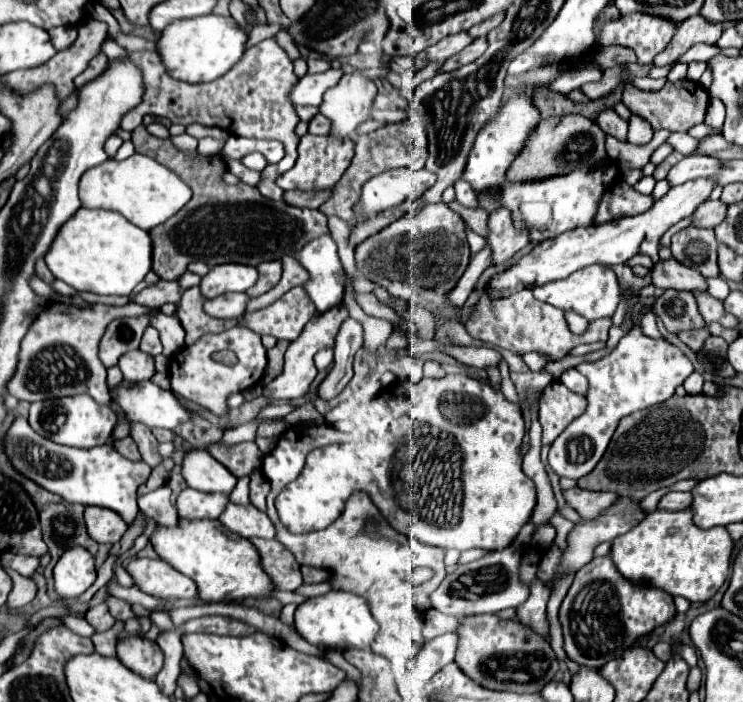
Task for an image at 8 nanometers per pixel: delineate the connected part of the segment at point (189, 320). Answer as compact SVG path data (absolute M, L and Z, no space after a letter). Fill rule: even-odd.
M199 286L195 288L187 288L181 296L181 302L177 304L177 312L175 316L181 320L187 336L185 336L185 344L195 344L203 334L219 334L223 330L233 328L239 320L219 320L213 318L209 314L205 314L203 310L203 294L199 290Z

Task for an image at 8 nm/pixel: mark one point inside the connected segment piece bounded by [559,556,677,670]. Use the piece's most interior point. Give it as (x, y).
(602, 615)

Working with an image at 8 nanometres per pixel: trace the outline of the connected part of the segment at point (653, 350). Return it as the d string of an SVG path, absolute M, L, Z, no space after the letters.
M637 320L633 330L619 340L617 348L609 356L597 362L583 362L577 370L589 380L587 408L557 436L549 450L549 466L555 474L573 480L589 474L601 460L619 418L671 398L675 388L681 386L693 372L693 364L677 346L645 336L641 330L641 320Z

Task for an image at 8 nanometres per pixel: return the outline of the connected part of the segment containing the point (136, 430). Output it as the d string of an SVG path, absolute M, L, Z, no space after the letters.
M131 422L131 438L137 442L139 450L141 450L141 456L143 460L153 468L157 466L163 458L157 454L157 440L151 432L149 426L145 424L139 424L139 422Z

